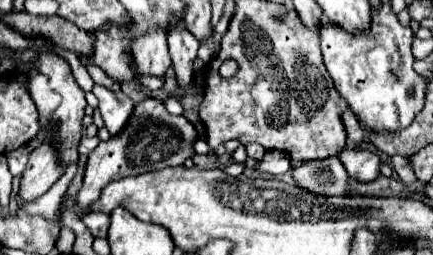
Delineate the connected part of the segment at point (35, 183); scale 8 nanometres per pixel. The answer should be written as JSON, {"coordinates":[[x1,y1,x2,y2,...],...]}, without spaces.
{"coordinates":[[43,141,27,161,27,167,19,181,19,197,25,201,33,201,41,197,57,179,61,177,61,169,53,161,53,149,49,149,49,141]]}

